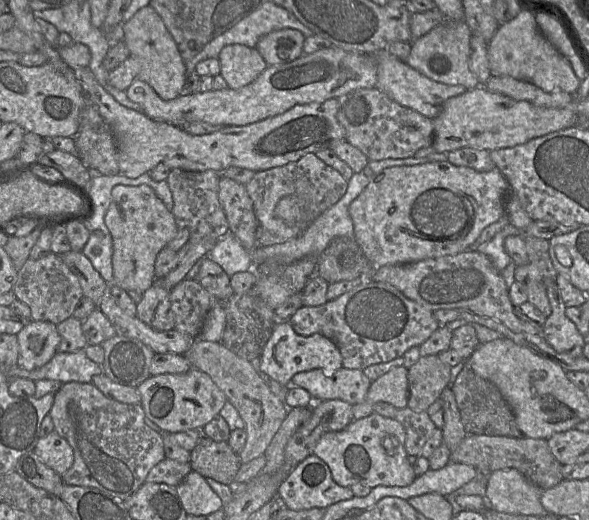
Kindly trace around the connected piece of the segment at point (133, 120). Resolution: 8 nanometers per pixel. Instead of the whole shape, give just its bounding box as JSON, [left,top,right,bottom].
[72,67,345,178]

